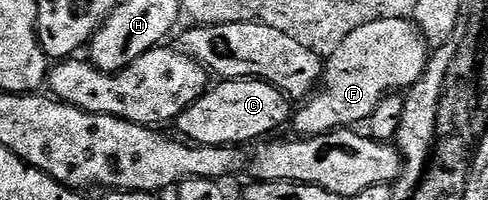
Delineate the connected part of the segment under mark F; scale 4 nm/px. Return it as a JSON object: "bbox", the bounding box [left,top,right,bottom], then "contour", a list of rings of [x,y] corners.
{"bbox":[292,18,428,137],"contour":[[[384,18],[380,21],[368,22],[359,29],[348,34],[336,52],[325,61],[324,71],[320,77],[320,87],[305,101],[302,109],[292,116],[292,128],[299,137],[319,136],[324,132],[333,132],[339,128],[358,126],[358,123],[369,121],[377,106],[386,96],[399,90],[409,90],[414,87],[426,69],[428,59],[428,41],[418,29],[413,19]]]}

